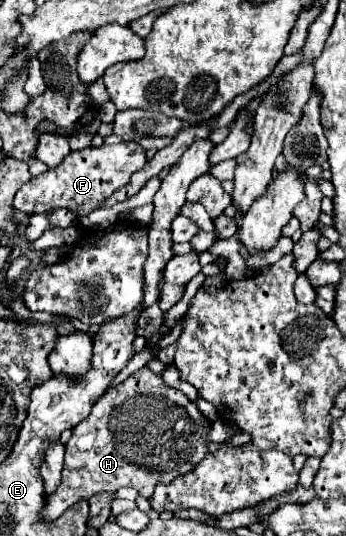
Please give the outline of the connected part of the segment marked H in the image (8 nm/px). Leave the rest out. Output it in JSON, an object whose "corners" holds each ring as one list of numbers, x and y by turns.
{"corners":[[142,367,124,383,104,393,92,407,92,413,72,429,72,437,66,443,62,483,56,489,56,493,48,497,48,503,42,511,44,519,56,519,70,505,82,499,90,499,98,493,116,493,122,487,134,487,142,497,150,499,158,483,172,483,176,477,186,475,204,457,208,457,210,427,212,425,206,419,206,415,182,391,168,387,160,375,152,373,148,367]]}

